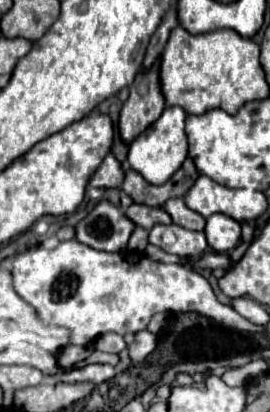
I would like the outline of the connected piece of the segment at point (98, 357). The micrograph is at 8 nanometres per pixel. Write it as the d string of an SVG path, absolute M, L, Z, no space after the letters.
M94 350L86 360L76 362L74 368L82 368L82 366L88 366L88 364L112 364L112 366L116 366L118 364L118 356L116 354L106 354L106 352Z

